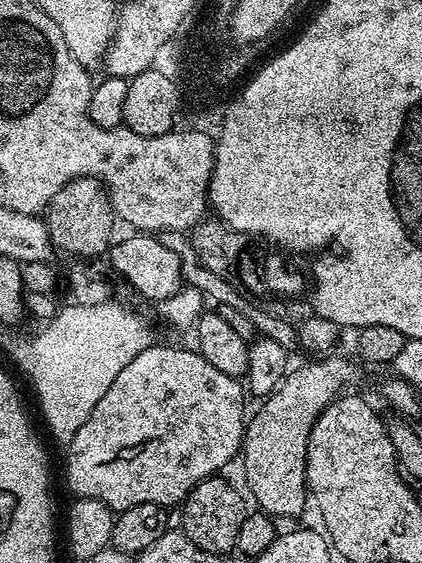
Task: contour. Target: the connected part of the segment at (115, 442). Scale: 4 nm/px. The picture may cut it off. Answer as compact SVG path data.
M160 345L143 349L143 353L139 353L131 361L131 365L127 365L127 369L123 369L123 373L119 373L119 377L115 377L115 381L111 381L111 389L107 389L107 393L103 393L103 397L99 397L99 405L95 405L95 409L91 409L91 415L87 417L87 421L83 421L83 425L79 425L79 433L75 433L73 440L67 444L69 456L65 459L65 479L69 482L70 489L74 491L72 494L82 499L103 501L115 513L144 503L153 503L162 509L168 509L172 503L180 504L197 483L224 472L221 470L233 458L238 458L245 438L247 422L245 397L247 398L247 391L241 379L227 377L227 373L215 369L215 365L210 365L196 349L189 348L188 351L185 347L160 347Z

